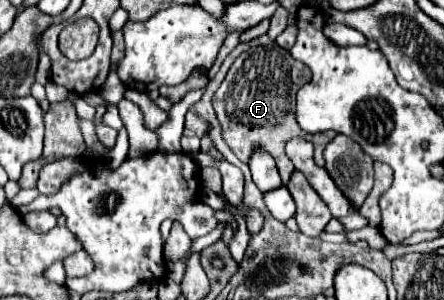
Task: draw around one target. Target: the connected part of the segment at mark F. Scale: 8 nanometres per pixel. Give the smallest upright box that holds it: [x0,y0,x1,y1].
[211,36,335,182]

